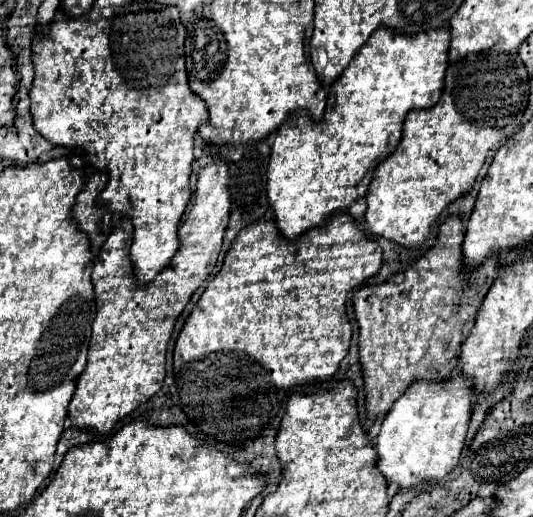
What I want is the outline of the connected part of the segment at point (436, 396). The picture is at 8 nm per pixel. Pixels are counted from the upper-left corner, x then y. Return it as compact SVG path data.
M454 375L444 383L418 381L392 405L386 419L382 421L382 429L374 445L378 453L376 467L384 475L388 485L396 485L400 491L420 487L420 485L432 485L444 479L458 465L466 431L468 431L468 423L470 423L470 413L472 413L470 409L472 395L474 395L472 383L464 379L462 375Z

